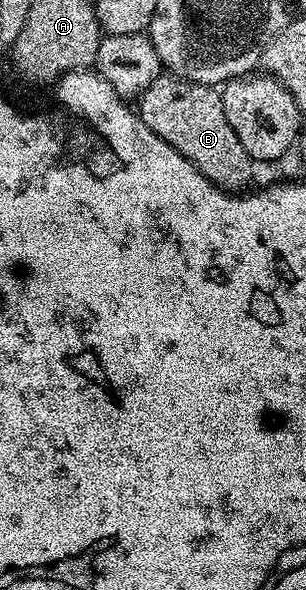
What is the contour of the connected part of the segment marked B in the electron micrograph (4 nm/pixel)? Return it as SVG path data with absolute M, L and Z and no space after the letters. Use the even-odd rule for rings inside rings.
M160 74L143 91L143 95L138 97L137 111L145 126L149 126L149 130L156 132L165 142L169 142L169 146L173 146L177 154L193 162L198 172L205 174L205 178L212 180L224 192L235 194L248 187L246 184L251 180L253 161L245 146L241 146L241 138L237 138L233 126L229 126L229 118L225 118L223 97L218 87L210 84L194 84L188 80L181 80L178 76Z

